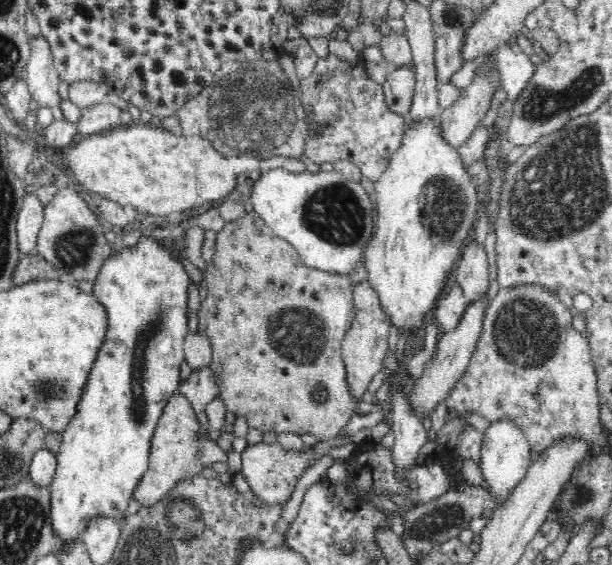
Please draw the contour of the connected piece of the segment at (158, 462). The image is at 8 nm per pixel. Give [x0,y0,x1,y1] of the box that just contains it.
[133,393,227,506]

